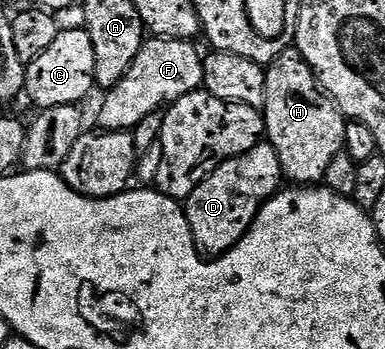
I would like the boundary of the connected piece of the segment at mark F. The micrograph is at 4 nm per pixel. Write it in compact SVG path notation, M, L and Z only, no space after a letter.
M150 36L139 55L135 55L135 63L131 63L127 75L102 96L105 98L97 113L101 124L98 126L111 133L131 131L162 106L168 107L183 95L198 92L205 83L205 57L195 46L193 41Z

